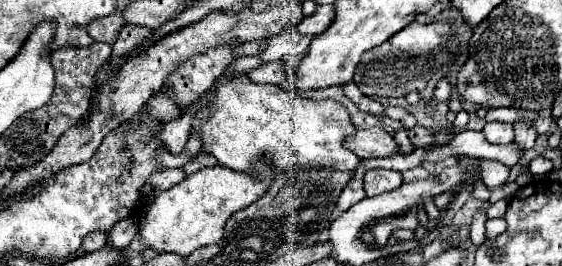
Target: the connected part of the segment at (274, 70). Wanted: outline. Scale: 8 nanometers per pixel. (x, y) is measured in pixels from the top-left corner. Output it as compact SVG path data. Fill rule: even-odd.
M275 61L275 63L263 63L261 67L253 69L247 73L247 79L251 79L253 83L273 83L279 85L279 79L283 79L283 75L291 75L293 69L287 69L283 63Z

